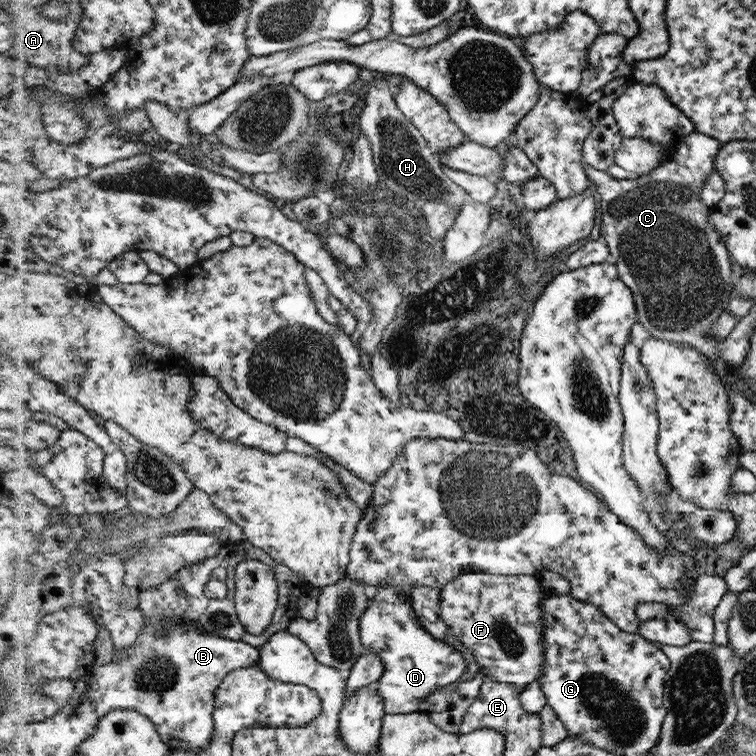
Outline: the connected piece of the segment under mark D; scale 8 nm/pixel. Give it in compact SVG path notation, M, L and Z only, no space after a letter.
M378 585L371 591L372 604L367 608L359 620L359 639L364 647L375 652L384 665L382 676L377 680L377 693L383 698L384 710L388 714L408 714L418 712L421 702L431 696L437 688L452 685L453 682L464 676L468 669L468 663L463 654L456 647L443 640L437 639L433 634L426 632L418 622L412 609L410 599L405 599L399 593L400 587L396 585Z

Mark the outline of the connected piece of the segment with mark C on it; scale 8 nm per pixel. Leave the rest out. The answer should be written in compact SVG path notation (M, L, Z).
M694 131L684 138L684 142L667 161L647 175L616 179L607 172L592 167L585 169L585 173L592 179L600 194L601 235L607 242L618 276L631 287L634 294L638 324L644 326L646 333L650 333L654 339L676 342L676 345L692 345L692 349L706 355L717 376L722 378L724 389L727 393L732 393L742 391L736 384L736 376L744 373L744 367L730 366L720 360L718 354L721 342L710 338L706 340L712 333L712 324L718 321L718 316L724 312L726 302L732 294L732 268L728 260L730 253L726 242L711 223L711 207L701 198L701 186L716 169L715 158L720 150L722 148L718 140L711 135Z

